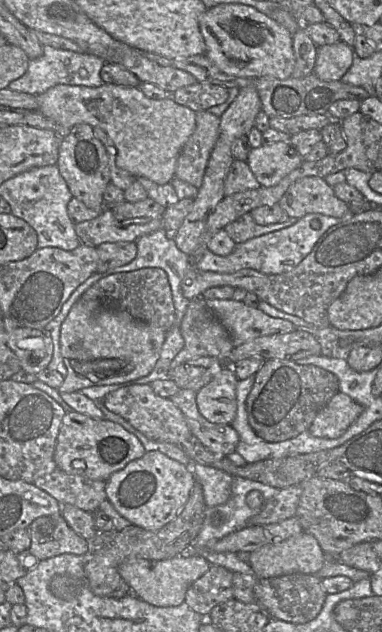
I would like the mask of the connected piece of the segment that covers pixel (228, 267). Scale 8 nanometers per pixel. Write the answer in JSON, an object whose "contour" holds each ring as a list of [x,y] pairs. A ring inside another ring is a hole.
{"contour":[[[308,214],[287,228],[255,237],[244,243],[236,244],[233,252],[227,256],[219,256],[207,249],[196,264],[196,269],[216,273],[233,274],[245,268],[254,269],[264,274],[282,274],[295,268],[315,247],[318,240],[331,227],[346,219],[334,218],[324,214]],[[318,219],[321,227],[317,230],[311,227],[311,222]]]}

